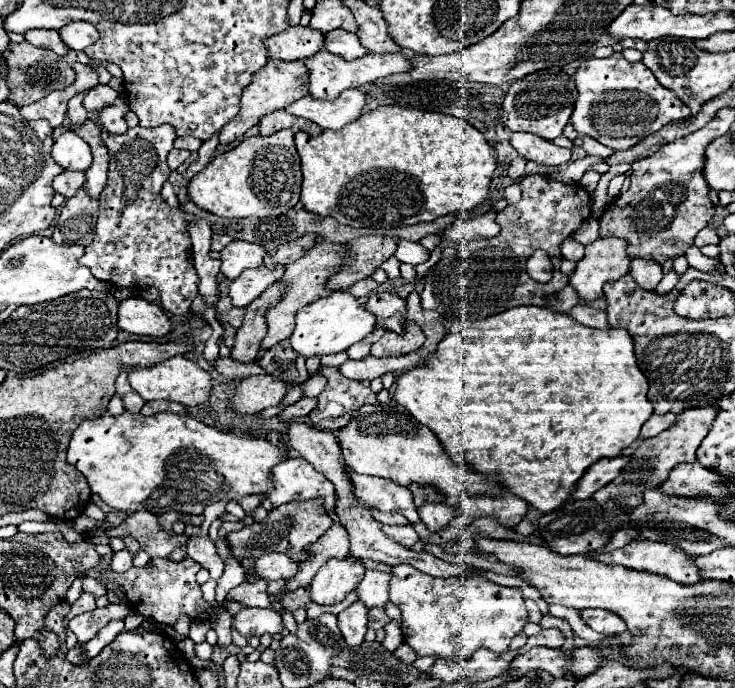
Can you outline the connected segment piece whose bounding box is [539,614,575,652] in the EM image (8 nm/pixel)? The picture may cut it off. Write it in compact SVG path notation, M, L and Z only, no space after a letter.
M545 614L541 618L539 625L543 629L558 628L562 631L566 638L565 644L561 647L562 650L569 652L575 647L573 639L574 633L566 620L552 616L550 614Z

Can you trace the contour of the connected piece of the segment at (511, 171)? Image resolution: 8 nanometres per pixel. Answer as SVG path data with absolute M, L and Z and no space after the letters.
M515 158L515 160L509 164L509 168L507 168L507 176L513 178L513 180L521 178L521 176L525 174L525 164L527 164L525 158Z

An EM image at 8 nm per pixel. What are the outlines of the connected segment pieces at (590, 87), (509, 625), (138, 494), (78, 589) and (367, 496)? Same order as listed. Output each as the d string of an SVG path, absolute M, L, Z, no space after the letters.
M613 54L605 60L583 60L575 72L575 86L579 96L571 114L573 128L613 150L629 150L639 144L641 138L651 136L665 124L689 116L687 106L683 106L671 90L659 86L657 78L643 62L631 64L621 54Z
M399 564L393 568L389 600L401 610L405 644L409 644L417 656L471 660L479 648L503 654L511 638L527 624L521 590L497 586L479 576L435 578L409 564Z
M159 412L155 416L129 414L119 416L103 414L99 418L85 418L77 430L71 434L71 444L67 448L67 462L75 466L89 482L91 492L97 494L113 510L139 512L149 508L151 514L163 514L167 510L201 514L207 504L217 500L233 500L247 494L267 494L271 490L269 472L271 466L279 464L287 456L271 446L265 438L235 436L221 432L201 420L189 416L177 416L171 412Z
M84 571L80 572L78 577L74 580L73 584L69 588L65 598L69 604L73 604L83 593L82 582L85 576L86 573Z
M349 472L349 480L353 484L353 496L359 506L367 510L377 508L381 512L399 512L411 524L421 522L417 516L417 508L413 504L411 492L405 486L387 482L383 478L355 474L355 472Z

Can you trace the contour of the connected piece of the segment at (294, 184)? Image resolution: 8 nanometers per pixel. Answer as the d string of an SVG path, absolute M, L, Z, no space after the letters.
M281 130L271 136L245 138L233 150L215 156L187 184L189 200L205 212L223 218L267 218L281 216L299 202L301 162L293 142L293 130Z

